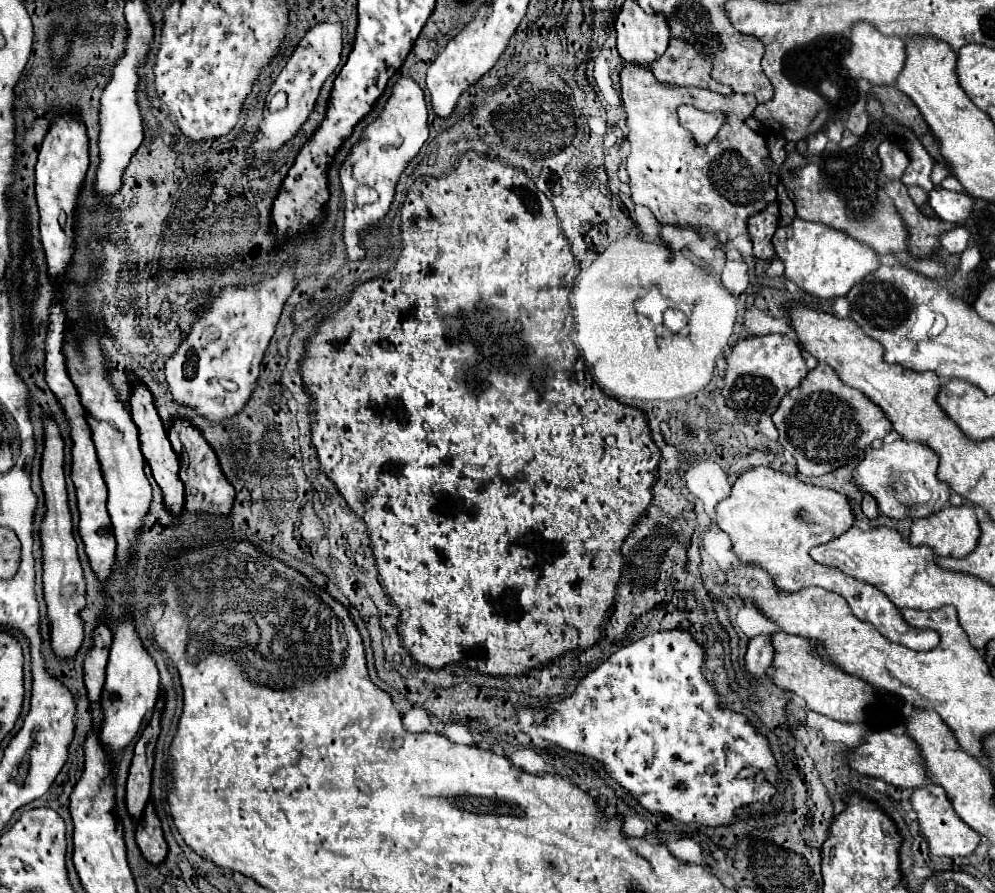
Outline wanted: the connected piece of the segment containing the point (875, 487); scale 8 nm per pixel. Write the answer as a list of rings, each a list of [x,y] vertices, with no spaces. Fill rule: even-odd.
[[[895,441],[879,449],[871,449],[867,457],[855,469],[855,483],[861,491],[867,491],[877,499],[879,511],[893,519],[917,519],[927,517],[939,507],[943,509],[951,497],[947,483],[937,479],[937,453],[919,441]],[[939,501],[939,507],[935,503]]]

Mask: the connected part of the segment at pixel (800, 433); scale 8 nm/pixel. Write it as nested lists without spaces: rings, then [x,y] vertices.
[[[819,363],[803,383],[791,389],[773,413],[779,443],[797,459],[797,469],[807,477],[827,475],[847,463],[861,461],[875,439],[893,431],[891,421],[861,391],[847,387],[827,363]]]

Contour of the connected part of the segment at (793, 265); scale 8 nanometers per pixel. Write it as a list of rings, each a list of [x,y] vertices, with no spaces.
[[[797,217],[785,231],[785,239],[773,241],[775,253],[785,265],[785,277],[817,299],[829,301],[835,297],[845,297],[855,283],[863,281],[865,275],[877,271],[881,265],[879,255],[869,245],[863,245],[829,225],[803,221]]]

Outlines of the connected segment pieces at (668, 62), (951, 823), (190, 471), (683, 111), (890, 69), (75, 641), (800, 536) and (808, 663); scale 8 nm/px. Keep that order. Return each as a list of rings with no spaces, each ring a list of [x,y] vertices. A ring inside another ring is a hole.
[[[671,39],[667,53],[651,63],[651,73],[655,79],[667,85],[693,85],[711,89],[721,95],[731,95],[731,87],[719,85],[711,79],[711,59],[701,57],[683,39]]]
[[[927,785],[927,787],[919,787],[913,791],[911,797],[911,805],[919,817],[919,825],[923,835],[927,837],[929,849],[933,855],[945,855],[945,857],[969,857],[973,855],[973,851],[979,845],[979,833],[975,833],[967,823],[963,823],[959,819],[959,815],[955,813],[951,799],[947,797],[947,793],[943,791],[943,787],[939,785]]]
[[[179,419],[169,429],[169,441],[181,463],[179,475],[181,475],[181,481],[185,483],[185,509],[193,515],[199,515],[199,513],[209,513],[215,517],[231,515],[231,507],[235,501],[235,489],[225,479],[225,475],[219,467],[217,455],[209,447],[209,443],[203,439],[201,431],[195,429],[187,419]]]
[[[681,106],[677,113],[681,126],[693,133],[699,145],[707,145],[725,121],[721,113],[703,113],[691,106]]]
[[[857,23],[851,33],[851,49],[849,55],[843,57],[843,65],[847,67],[853,79],[867,79],[873,85],[895,85],[899,73],[905,65],[905,41],[899,37],[887,37],[879,33],[871,23]]]
[[[45,419],[45,451],[41,463],[41,481],[47,499],[47,513],[41,525],[43,541],[43,587],[47,601],[47,615],[51,621],[51,645],[59,657],[73,657],[83,641],[83,619],[81,609],[85,607],[85,581],[81,563],[77,557],[77,543],[71,533],[71,513],[67,505],[67,489],[63,475],[63,439],[57,423]]]
[[[755,467],[737,477],[731,495],[715,507],[715,523],[733,541],[733,551],[743,563],[765,569],[781,591],[801,591],[805,587],[823,587],[841,595],[857,619],[869,621],[877,631],[909,649],[927,651],[937,647],[939,633],[931,629],[915,629],[905,623],[901,611],[891,599],[877,591],[875,585],[845,575],[839,569],[819,565],[809,557],[809,549],[843,535],[855,523],[851,501],[827,487],[805,485],[797,477],[773,471],[769,467]]]
[[[775,633],[771,637],[775,647],[775,661],[777,667],[773,675],[773,683],[785,691],[791,691],[807,701],[807,707],[843,723],[863,723],[867,719],[867,707],[877,703],[877,691],[867,681],[845,673],[835,663],[825,661],[817,655],[817,643],[809,641],[807,637],[789,635],[789,633]]]

